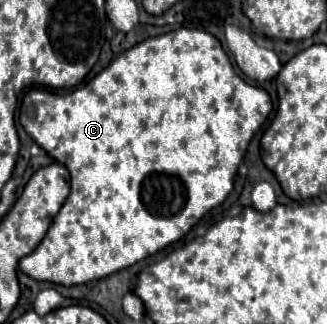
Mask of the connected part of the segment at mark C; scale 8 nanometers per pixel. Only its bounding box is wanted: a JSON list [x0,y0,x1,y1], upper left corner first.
[20,28,272,286]

